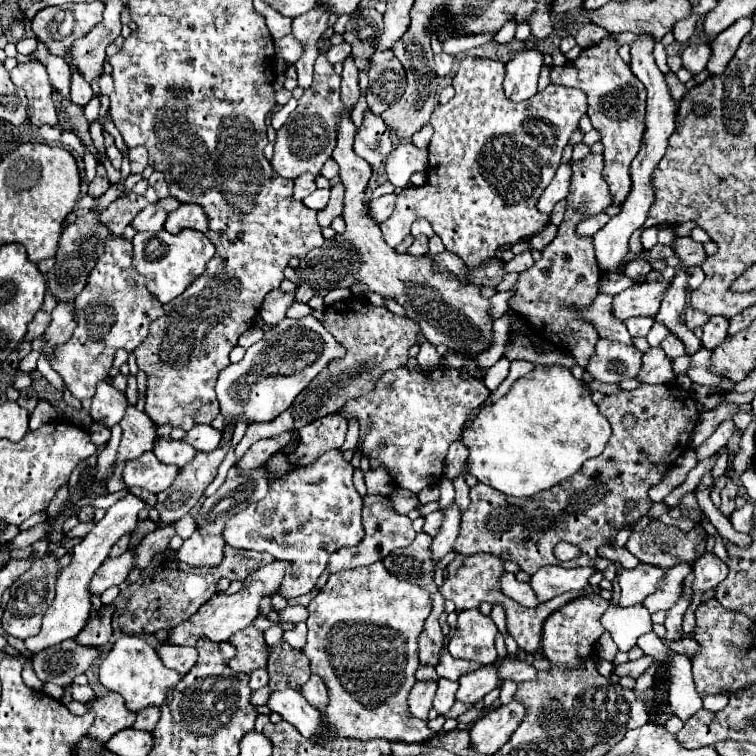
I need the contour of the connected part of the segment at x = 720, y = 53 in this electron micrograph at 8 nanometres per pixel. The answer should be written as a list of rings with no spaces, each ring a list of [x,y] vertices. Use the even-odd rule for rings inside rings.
[[[752,15],[738,19],[732,27],[728,27],[724,33],[720,33],[712,41],[712,57],[706,65],[710,75],[718,75],[724,71],[724,67],[728,65],[728,61],[736,53],[742,37],[748,35],[748,29],[752,29]]]

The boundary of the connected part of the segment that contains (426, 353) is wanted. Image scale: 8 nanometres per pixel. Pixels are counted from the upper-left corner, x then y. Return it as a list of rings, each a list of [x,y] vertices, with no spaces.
[[[424,341],[420,345],[420,353],[418,353],[416,359],[418,359],[418,363],[420,363],[420,367],[424,371],[432,371],[432,369],[442,365],[442,357],[436,353],[436,347],[432,343],[428,343],[428,341]]]

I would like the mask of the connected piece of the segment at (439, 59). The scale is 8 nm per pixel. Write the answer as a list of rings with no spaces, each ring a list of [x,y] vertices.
[[[438,53],[434,55],[434,61],[436,61],[436,75],[438,77],[446,77],[450,71],[452,71],[452,65],[454,65],[454,59],[448,55],[448,53]]]

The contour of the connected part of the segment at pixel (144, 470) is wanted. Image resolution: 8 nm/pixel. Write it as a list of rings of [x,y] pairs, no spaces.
[[[146,451],[140,457],[126,461],[122,479],[128,489],[140,487],[140,489],[148,489],[150,493],[160,493],[168,485],[172,485],[176,475],[178,475],[176,465],[160,463],[152,451]]]

